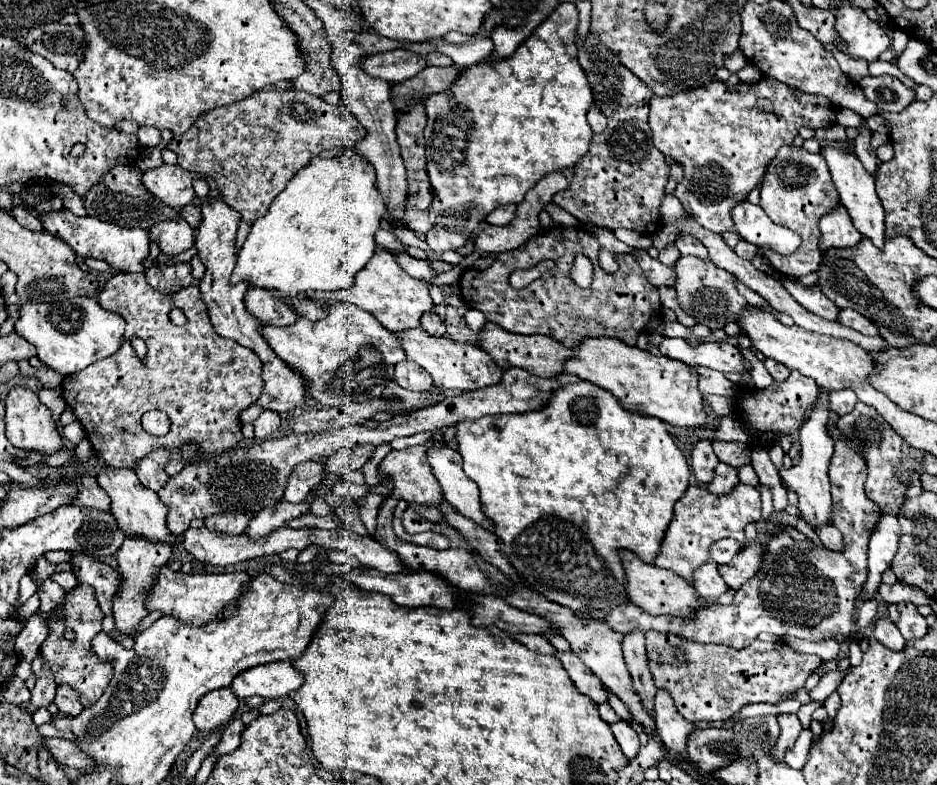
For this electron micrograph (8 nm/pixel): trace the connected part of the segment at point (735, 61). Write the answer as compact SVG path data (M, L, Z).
M737 49L735 53L731 53L727 59L725 59L725 69L729 69L731 73L737 73L739 69L743 69L747 63L747 59L743 57L743 53Z

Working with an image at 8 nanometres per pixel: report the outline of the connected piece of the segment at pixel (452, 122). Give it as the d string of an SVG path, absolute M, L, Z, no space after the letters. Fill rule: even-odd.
M561 3L539 27L535 27L531 37L519 45L513 57L469 67L459 75L453 89L431 95L425 101L429 119L425 127L425 155L427 175L433 187L427 243L437 255L465 247L471 233L479 227L473 223L483 221L491 209L507 203L519 205L539 179L547 173L575 167L589 151L593 131L587 123L587 111L593 105L593 93L575 57L577 49L573 39L577 23L575 3Z

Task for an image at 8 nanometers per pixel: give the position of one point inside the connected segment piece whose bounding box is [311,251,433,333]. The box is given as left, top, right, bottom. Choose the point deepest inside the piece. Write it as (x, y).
(382, 288)

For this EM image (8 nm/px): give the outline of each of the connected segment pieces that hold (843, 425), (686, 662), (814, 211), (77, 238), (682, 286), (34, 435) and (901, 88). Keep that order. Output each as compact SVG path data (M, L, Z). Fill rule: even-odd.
M857 403L855 409L849 415L839 417L837 429L841 431L845 441L865 457L865 463L869 467L869 477L867 477L867 483L865 483L867 497L871 501L875 501L875 505L881 509L881 513L897 515L899 507L903 505L905 491L907 491L907 485L903 485L897 479L903 439L897 437L897 433L885 423L885 419L873 407L867 407L863 403Z
M649 631L645 635L645 647L655 687L665 689L673 697L677 711L687 721L707 721L707 723L729 719L733 713L737 713L741 707L749 703L779 703L787 693L797 693L805 685L807 677L821 663L817 655L797 653L787 643L765 643L759 639L755 639L751 645L743 649L731 649L727 645L703 645L687 641L673 633Z
M787 145L781 147L775 159L769 163L767 173L761 181L761 209L779 225L793 227L795 233L803 239L803 247L799 247L793 255L781 257L777 253L765 253L773 265L773 269L781 275L799 279L811 271L819 269L821 253L819 253L819 219L825 213L831 213L839 205L839 193L831 181L827 163L823 155L809 153L803 147Z
M65 209L53 211L49 215L39 217L43 221L43 227L47 233L57 235L67 245L73 247L73 251L79 257L95 257L103 259L115 273L145 271L143 261L149 257L149 237L143 229L123 229L117 225L105 225L99 219L93 217L77 217Z
M681 257L675 263L675 273L677 273L677 299L681 307L697 319L697 323L703 323L711 329L723 329L727 323L733 323L739 319L743 313L747 301L743 295L739 295L735 277L731 273L719 269L713 261L709 259L699 259L699 257Z
M15 387L9 397L7 397L7 413L5 413L5 425L7 425L7 439L11 445L25 449L25 451L35 451L43 455L53 455L63 449L63 437L57 431L57 425L51 417L51 411L39 401L37 393L29 389Z
M889 75L865 77L859 81L859 85L865 91L867 99L879 107L879 111L899 113L915 101L915 91Z

